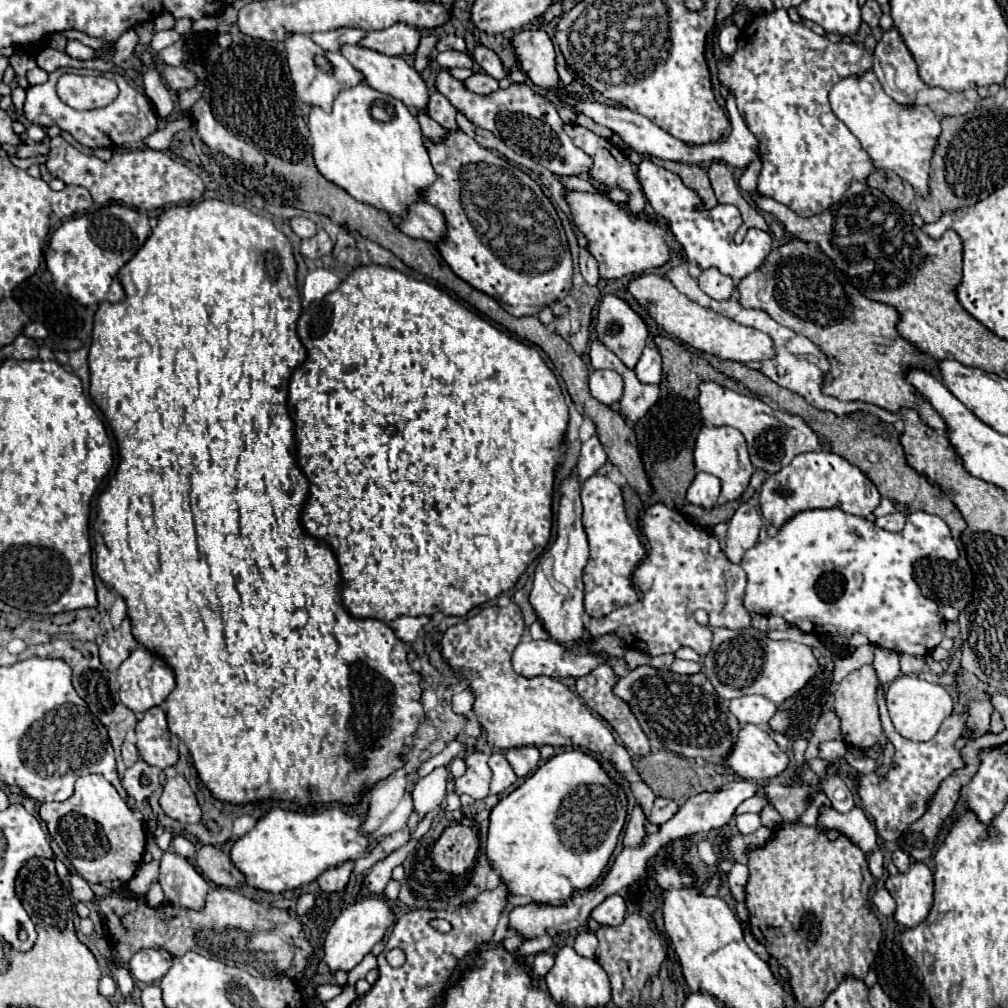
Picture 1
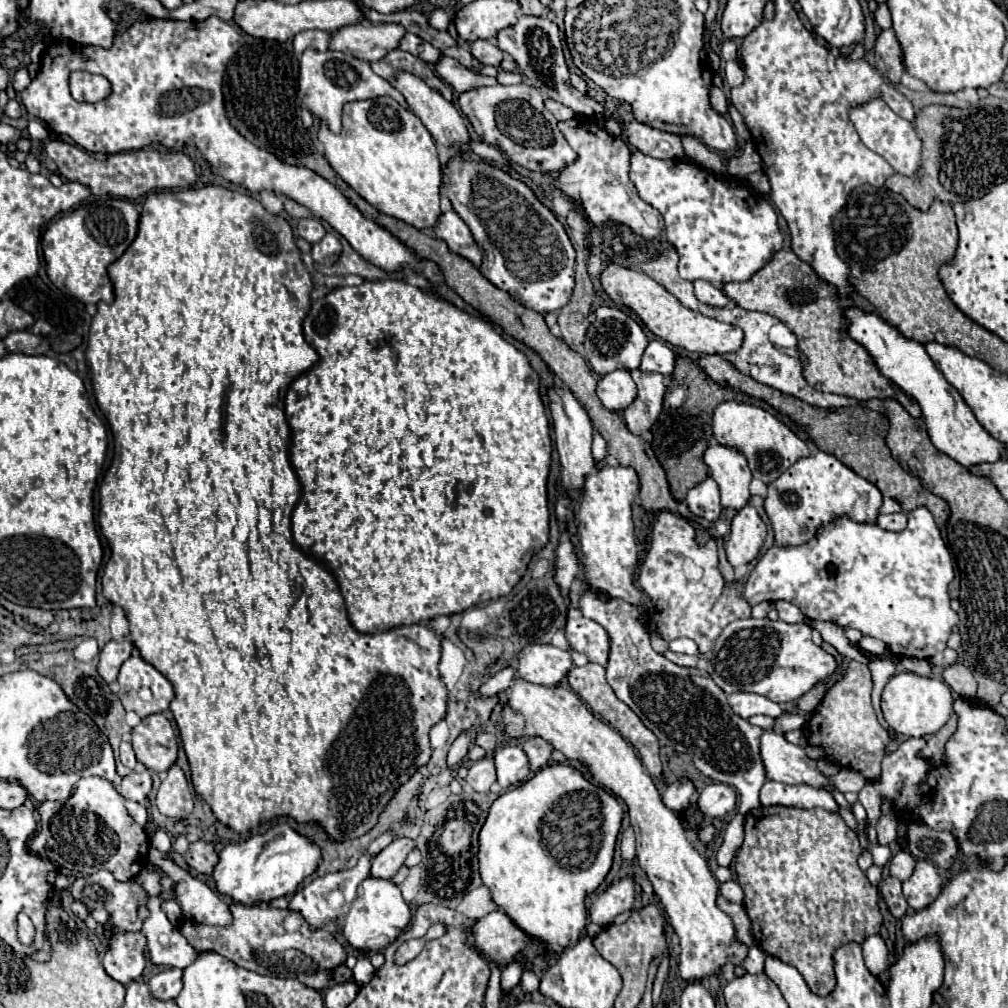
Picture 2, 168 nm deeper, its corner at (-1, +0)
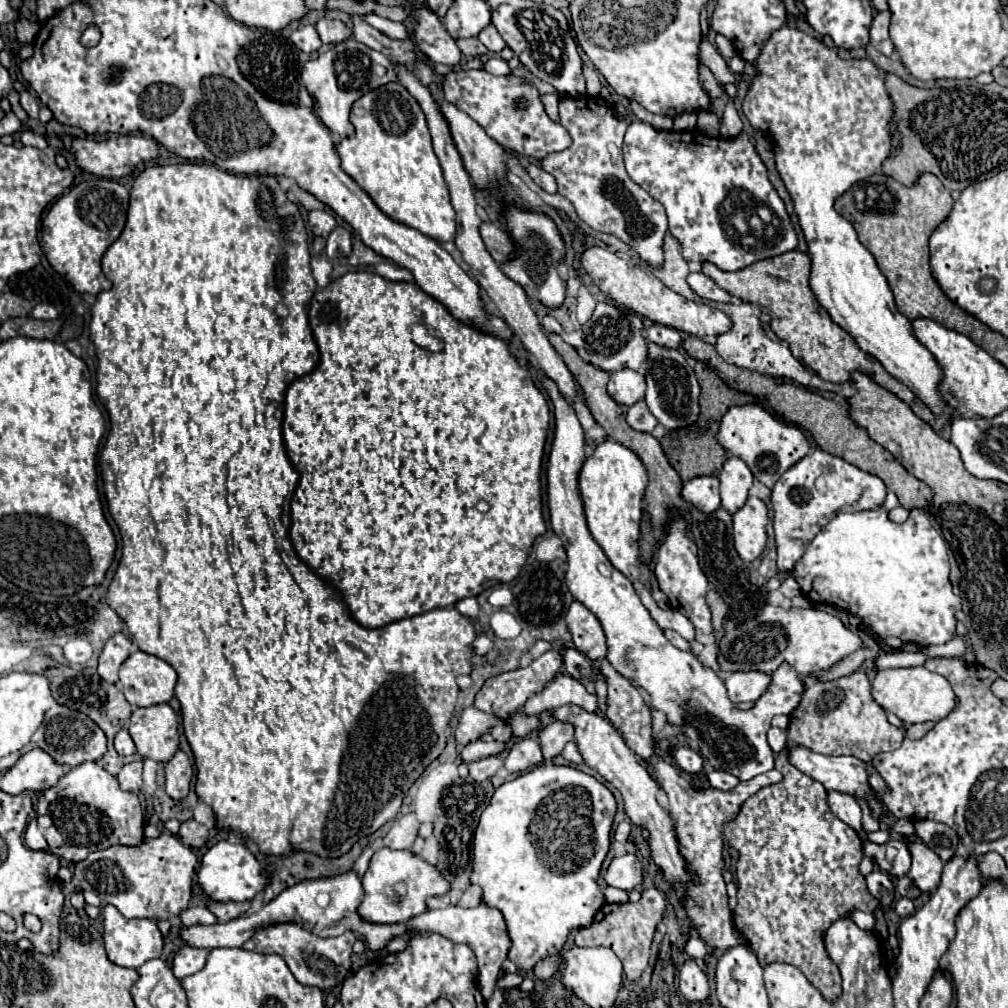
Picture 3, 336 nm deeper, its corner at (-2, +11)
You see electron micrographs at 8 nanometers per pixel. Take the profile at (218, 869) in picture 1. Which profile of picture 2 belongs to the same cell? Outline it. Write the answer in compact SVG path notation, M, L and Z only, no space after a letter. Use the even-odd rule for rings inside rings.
M194 841L190 843L188 851L184 853L184 859L188 863L188 867L196 869L198 873L212 873L214 865L218 863L218 853L214 851L214 843L206 843L206 841Z

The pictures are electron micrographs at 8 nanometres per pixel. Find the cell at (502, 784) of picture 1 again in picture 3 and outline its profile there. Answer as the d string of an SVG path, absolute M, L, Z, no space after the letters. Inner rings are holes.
M517 738L505 758L505 768L509 772L525 772L541 762L543 754L539 752L539 744L533 738Z

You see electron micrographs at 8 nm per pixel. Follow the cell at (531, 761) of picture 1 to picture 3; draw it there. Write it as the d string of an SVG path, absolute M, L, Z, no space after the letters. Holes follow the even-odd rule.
M551 722L539 730L537 738L539 738L543 758L551 760L553 756L561 754L563 746L567 742L573 740L573 728L569 724L563 724L563 722Z

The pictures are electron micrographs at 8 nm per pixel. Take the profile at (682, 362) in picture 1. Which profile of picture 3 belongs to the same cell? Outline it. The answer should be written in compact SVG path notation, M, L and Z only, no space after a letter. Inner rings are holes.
M697 362L695 364L695 376L699 380L701 386L701 394L699 394L699 406L701 406L701 414L697 418L695 424L687 426L687 428L677 428L677 430L669 430L665 432L665 436L661 438L661 446L665 456L669 458L671 466L677 470L677 474L681 476L683 482L697 478L697 476L717 476L719 468L723 466L723 460L727 460L727 452L717 444L715 436L719 430L719 420L723 416L723 412L731 406L731 404L747 404L747 402L755 402L755 398L751 394L743 394L739 390L733 390L731 386L727 386L709 366Z

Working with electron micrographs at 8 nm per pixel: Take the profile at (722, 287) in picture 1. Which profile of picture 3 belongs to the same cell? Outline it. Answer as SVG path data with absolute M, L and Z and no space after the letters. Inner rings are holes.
M703 272L697 274L689 274L687 278L689 286L693 288L695 294L699 294L703 300L713 300L713 302L731 302L731 294L723 288L719 288L709 276L705 276Z

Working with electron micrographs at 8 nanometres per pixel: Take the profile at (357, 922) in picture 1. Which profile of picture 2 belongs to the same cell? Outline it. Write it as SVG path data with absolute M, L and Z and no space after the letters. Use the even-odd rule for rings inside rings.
M366 877L358 887L358 897L350 905L350 911L344 919L344 937L356 949L382 951L388 947L410 923L410 907L402 897L400 887L392 879Z

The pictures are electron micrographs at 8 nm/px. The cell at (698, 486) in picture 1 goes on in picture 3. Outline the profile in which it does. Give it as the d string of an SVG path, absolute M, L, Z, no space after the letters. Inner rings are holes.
M699 476L699 478L685 482L681 496L707 514L715 512L721 506L717 476Z

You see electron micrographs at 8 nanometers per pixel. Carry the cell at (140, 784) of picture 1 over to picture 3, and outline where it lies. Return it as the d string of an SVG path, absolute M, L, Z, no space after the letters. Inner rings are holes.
M137 760L137 762L125 764L121 768L121 772L117 774L117 780L119 780L119 784L121 784L123 790L139 792L141 786L143 786L143 762Z

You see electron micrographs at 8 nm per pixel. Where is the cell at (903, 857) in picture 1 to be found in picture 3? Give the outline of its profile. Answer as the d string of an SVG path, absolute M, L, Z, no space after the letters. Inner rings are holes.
M889 840L887 846L897 848L897 854L895 854L893 862L891 862L889 874L891 874L891 876L897 876L897 878L899 878L899 876L905 876L905 874L909 872L909 866L911 866L911 852L909 852L907 844L905 844L903 840Z

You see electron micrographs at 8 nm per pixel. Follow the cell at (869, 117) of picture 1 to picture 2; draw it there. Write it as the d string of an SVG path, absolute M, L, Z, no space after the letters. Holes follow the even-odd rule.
M872 99L870 103L866 105L860 105L856 109L852 109L850 113L850 119L862 139L862 143L876 151L878 155L882 155L896 173L902 173L902 175L916 175L918 167L920 167L920 147L922 147L922 141L918 139L914 127L910 121L902 119L900 115L896 115L882 99Z

